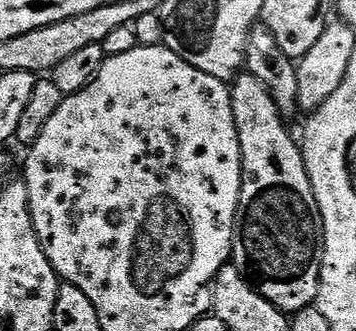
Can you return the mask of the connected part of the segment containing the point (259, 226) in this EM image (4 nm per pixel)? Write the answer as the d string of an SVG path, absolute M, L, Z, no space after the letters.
M243 73L230 84L233 121L239 138L243 180L235 232L231 246L233 266L243 274L253 290L261 293L278 311L294 313L312 306L318 297L320 255L323 252L323 218L305 169L302 146L291 136L288 122L277 109L269 89L257 77Z

